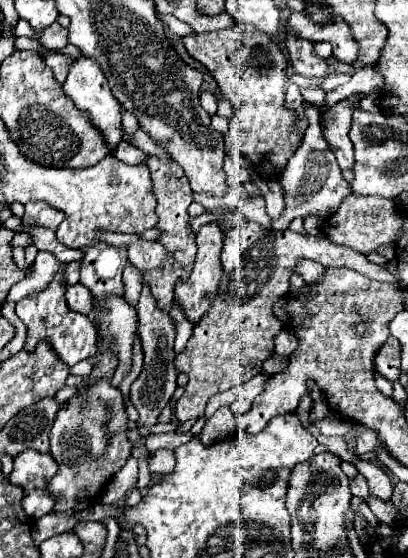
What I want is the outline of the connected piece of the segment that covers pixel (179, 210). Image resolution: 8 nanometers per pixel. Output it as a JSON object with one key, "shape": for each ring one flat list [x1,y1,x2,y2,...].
{"shape":[[148,155,144,165,150,169,152,191,154,191,154,197,156,197,156,215,158,215,156,229,160,231,158,241,172,255,172,261,164,263,158,269,142,271,142,285,148,285,152,295,156,297,158,307,162,311,170,313,172,303,174,303,174,285,178,283,178,279,182,279,182,281,188,279,188,275,192,271,194,257,196,257,196,241,194,241,196,235,192,233,190,217,188,217,188,207,192,203,192,189,190,189,188,177,184,175,184,169,180,165,176,165,176,161,164,161,156,155]]}

